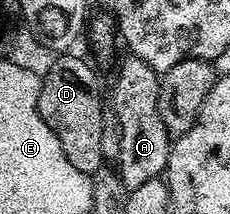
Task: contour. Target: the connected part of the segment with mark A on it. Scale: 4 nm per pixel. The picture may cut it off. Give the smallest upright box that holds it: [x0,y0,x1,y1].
[112,54,172,190]

